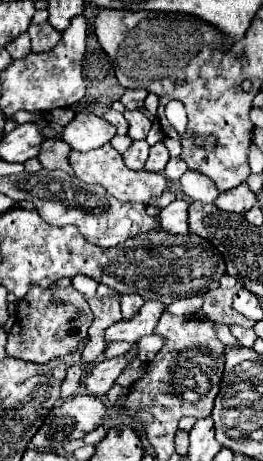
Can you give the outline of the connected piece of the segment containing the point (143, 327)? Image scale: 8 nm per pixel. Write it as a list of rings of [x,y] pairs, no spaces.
[[[146,301],[142,305],[142,309],[132,319],[126,319],[126,321],[122,319],[118,323],[112,323],[104,331],[104,339],[106,339],[106,343],[112,343],[112,341],[136,343],[140,337],[154,333],[154,327],[156,327],[156,323],[158,323],[162,313],[164,313],[164,305],[162,303]]]

